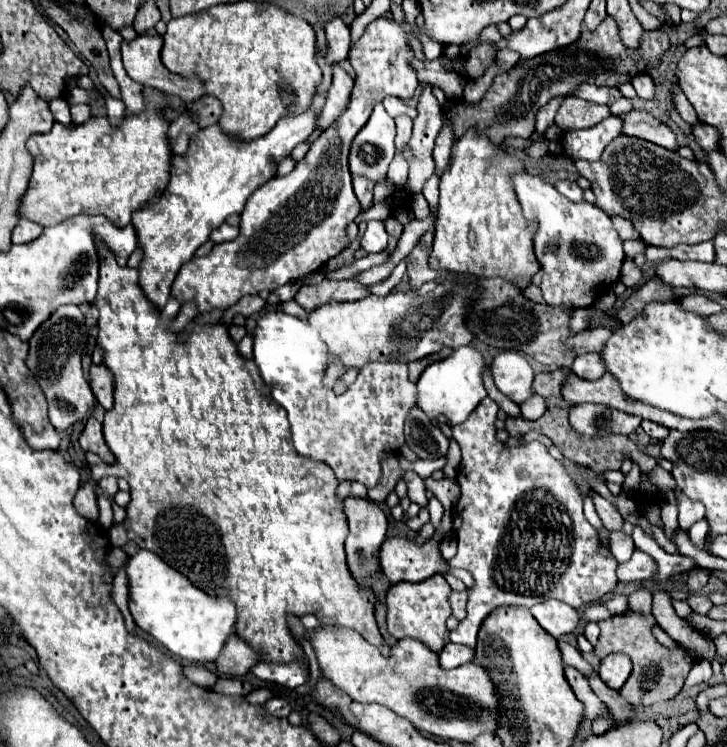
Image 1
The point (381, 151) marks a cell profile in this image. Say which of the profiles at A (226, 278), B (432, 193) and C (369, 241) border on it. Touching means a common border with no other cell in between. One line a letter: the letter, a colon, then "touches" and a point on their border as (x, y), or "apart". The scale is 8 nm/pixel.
A: touches (354, 138)
B: apart
C: apart

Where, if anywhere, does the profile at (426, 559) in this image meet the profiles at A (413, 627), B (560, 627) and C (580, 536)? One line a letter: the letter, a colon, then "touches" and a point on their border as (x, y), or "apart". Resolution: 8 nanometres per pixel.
A: touches (417, 581)
B: apart
C: touches (452, 521)

